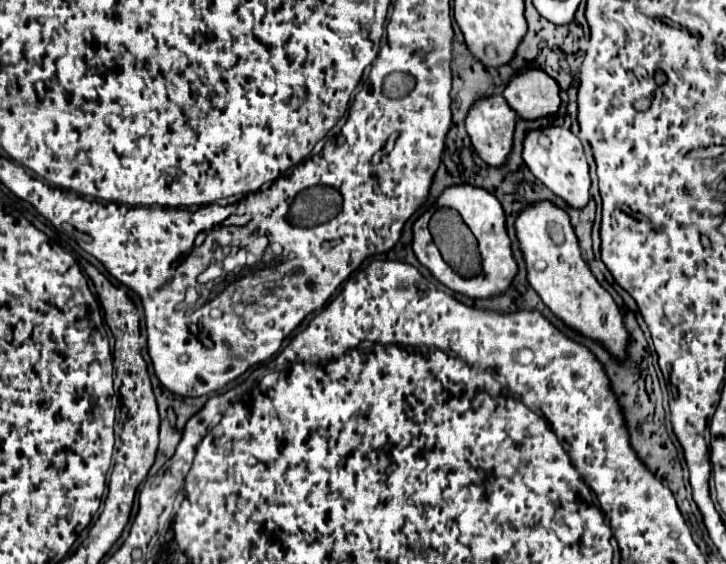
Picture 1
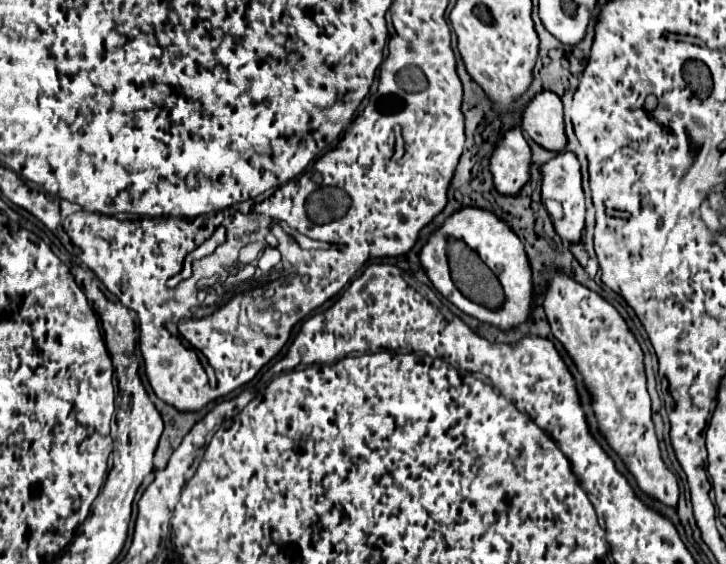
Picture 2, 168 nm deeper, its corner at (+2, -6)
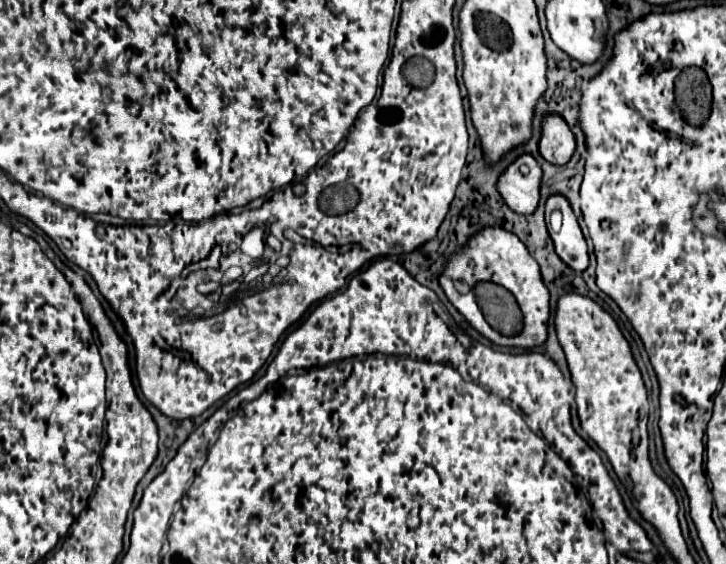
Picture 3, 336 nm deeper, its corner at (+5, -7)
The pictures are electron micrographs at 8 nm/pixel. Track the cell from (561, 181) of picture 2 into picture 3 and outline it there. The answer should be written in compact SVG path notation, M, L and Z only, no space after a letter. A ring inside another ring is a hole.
M551 195L545 205L545 213L549 215L553 209L563 213L563 227L559 233L549 231L553 243L555 243L555 253L561 257L565 265L569 265L573 271L583 273L589 265L589 253L587 253L587 243L581 233L581 227L577 223L577 217L569 205L569 201L563 195Z

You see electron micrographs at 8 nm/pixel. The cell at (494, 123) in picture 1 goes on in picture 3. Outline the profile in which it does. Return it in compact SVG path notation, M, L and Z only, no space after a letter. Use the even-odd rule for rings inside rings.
M521 155L507 167L507 171L499 177L499 191L505 203L521 215L531 215L539 205L539 189L541 189L541 167L529 155Z

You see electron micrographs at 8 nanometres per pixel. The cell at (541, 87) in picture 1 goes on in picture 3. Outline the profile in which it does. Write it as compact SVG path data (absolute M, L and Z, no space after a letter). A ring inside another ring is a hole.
M547 115L543 119L543 137L539 141L539 153L553 165L565 165L575 153L575 135L559 115Z

